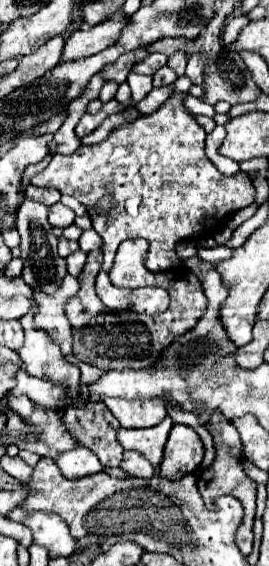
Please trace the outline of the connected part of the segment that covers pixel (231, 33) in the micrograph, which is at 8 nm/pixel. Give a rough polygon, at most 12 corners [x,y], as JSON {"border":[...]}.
{"border":[[235,16],[223,30],[223,46],[237,42],[241,28],[249,24],[247,16]]}

